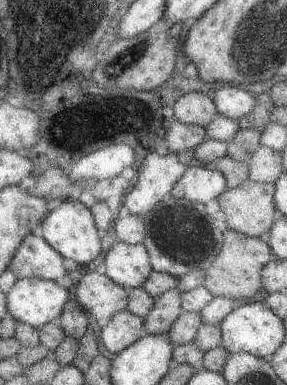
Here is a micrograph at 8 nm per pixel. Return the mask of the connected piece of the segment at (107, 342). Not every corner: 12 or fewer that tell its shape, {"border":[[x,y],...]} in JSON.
{"border":[[124,310],[98,338],[115,355],[145,334],[143,318]]}

